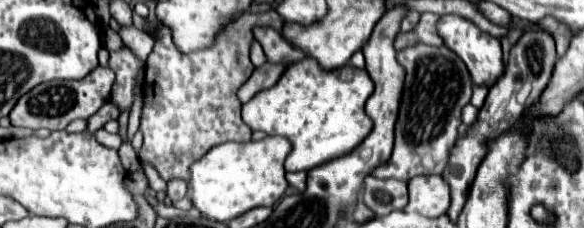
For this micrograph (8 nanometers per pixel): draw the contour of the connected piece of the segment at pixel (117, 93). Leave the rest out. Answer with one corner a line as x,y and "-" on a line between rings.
122,45
118,51
110,51
108,65
116,73
110,101
118,105
120,112
130,113
136,99
136,85
144,85
144,61

